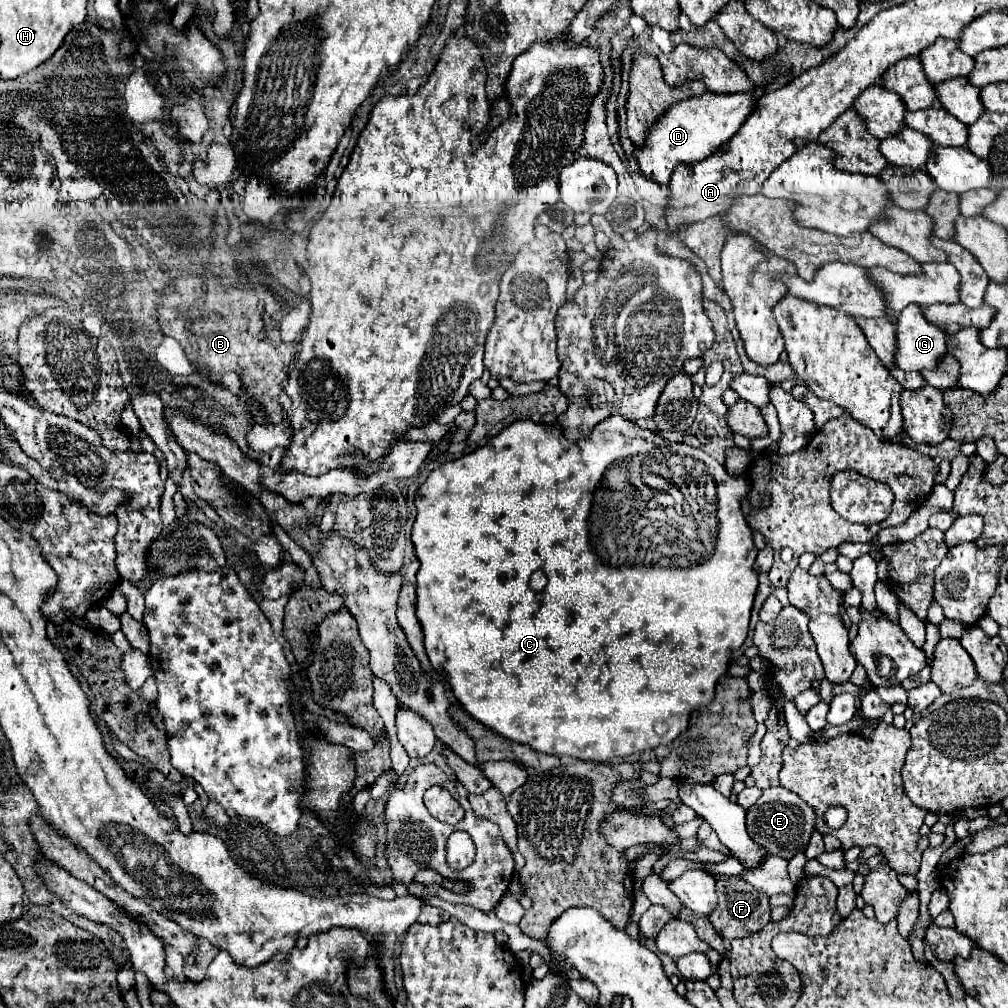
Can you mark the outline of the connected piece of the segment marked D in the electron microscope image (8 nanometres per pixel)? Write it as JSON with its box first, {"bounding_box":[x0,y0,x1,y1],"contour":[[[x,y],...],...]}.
{"bounding_box":[634,92,756,186],"contour":[[[704,92],[704,96],[696,96],[690,100],[684,100],[680,104],[674,104],[660,120],[648,130],[646,144],[642,148],[636,148],[634,156],[640,164],[640,170],[646,178],[652,178],[654,182],[666,186],[672,170],[684,162],[684,164],[696,164],[716,152],[720,144],[728,142],[730,136],[742,126],[744,118],[754,110],[756,98],[750,94],[722,94],[716,96],[712,92]]]}

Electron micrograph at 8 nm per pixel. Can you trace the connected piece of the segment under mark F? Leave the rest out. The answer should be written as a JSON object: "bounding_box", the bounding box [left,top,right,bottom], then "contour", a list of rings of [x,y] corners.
{"bounding_box":[710,876,770,942],"contour":[[[720,876],[716,882],[716,888],[718,888],[720,902],[718,902],[718,908],[710,916],[710,922],[726,942],[730,942],[734,938],[750,936],[750,934],[762,930],[770,922],[768,896],[754,890],[750,884],[746,884],[738,876]]]}

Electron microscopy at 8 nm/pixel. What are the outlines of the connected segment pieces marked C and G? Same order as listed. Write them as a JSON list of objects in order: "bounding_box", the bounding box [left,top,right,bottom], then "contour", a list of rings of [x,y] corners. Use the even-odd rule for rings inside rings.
[{"bounding_box":[412,416,758,762],"contour":[[[622,416],[602,420],[588,438],[580,440],[580,444],[562,436],[562,426],[558,422],[538,424],[532,420],[518,420],[510,424],[486,446],[436,468],[416,494],[414,504],[418,514],[412,528],[412,542],[420,560],[416,616],[424,630],[424,644],[432,668],[438,674],[444,672],[456,700],[472,718],[508,740],[532,746],[536,752],[556,756],[568,754],[574,758],[606,762],[616,756],[630,756],[634,752],[668,746],[676,736],[688,730],[690,714],[702,706],[708,706],[710,700],[716,698],[716,682],[728,672],[728,662],[734,654],[730,646],[742,646],[748,634],[750,610],[758,586],[758,570],[754,570],[758,550],[740,504],[744,498],[748,498],[752,490],[750,484],[752,482],[748,480],[746,472],[732,476],[724,464],[718,464],[712,456],[690,446],[684,450],[674,450],[672,444],[662,440],[662,436],[656,432],[640,428]],[[654,450],[654,464],[668,464],[670,480],[674,480],[674,484],[688,484],[688,494],[684,494],[686,506],[682,506],[684,510],[670,514],[670,524],[664,522],[664,530],[648,524],[648,532],[640,532],[638,526],[636,530],[632,528],[632,522],[626,526],[626,530],[604,530],[604,520],[608,514],[604,508],[606,500],[600,498],[596,504],[592,504],[594,496],[604,496],[604,478],[600,479],[600,476],[604,476],[604,468],[610,468],[618,460],[622,462],[624,458],[644,456]],[[536,570],[544,572],[548,578],[548,584],[542,592],[530,588],[530,576]]]},{"bounding_box":[896,304,948,370],"contour":[[[918,304],[906,306],[896,322],[896,368],[912,370],[932,370],[940,366],[940,360],[948,354],[948,334],[936,324],[928,324],[922,308]]]}]

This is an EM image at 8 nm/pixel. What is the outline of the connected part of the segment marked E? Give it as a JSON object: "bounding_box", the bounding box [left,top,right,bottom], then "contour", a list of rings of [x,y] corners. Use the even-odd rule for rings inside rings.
{"bounding_box":[746,786,816,860],"contour":[[[784,786],[768,788],[762,792],[760,800],[752,808],[748,808],[746,828],[750,838],[756,844],[760,844],[764,850],[790,860],[792,856],[804,852],[804,848],[808,846],[808,840],[816,828],[816,810],[804,804],[800,796],[796,796],[794,792],[788,792],[788,788]]]}

